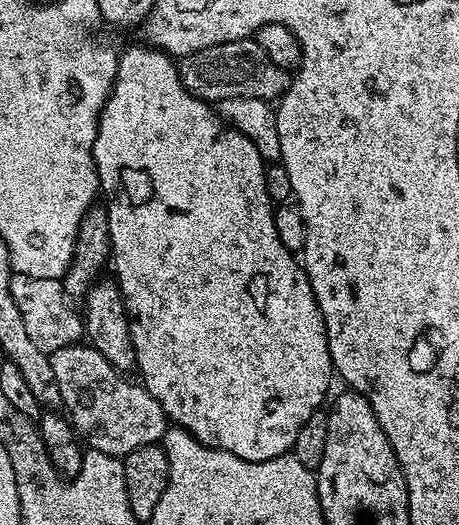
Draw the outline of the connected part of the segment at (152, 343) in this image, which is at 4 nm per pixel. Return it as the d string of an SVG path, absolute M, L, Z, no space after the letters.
M141 45L142 47L130 47L126 52L118 55L118 72L114 75L114 88L111 89L106 104L102 106L102 114L98 116L98 132L96 133L96 141L94 142L94 167L98 170L98 185L101 194L106 194L104 206L106 216L108 217L108 229L110 230L110 249L112 252L112 271L116 276L118 287L122 291L122 300L126 302L126 314L130 316L130 332L132 333L132 345L136 349L136 361L138 362L136 371L140 376L140 382L148 393L152 393L152 397L156 397L156 401L160 401L160 409L164 409L167 420L171 424L174 423L178 427L183 427L186 435L194 435L196 441L200 441L205 447L215 447L221 451L232 453L236 457L240 457L244 461L272 461L276 457L287 454L293 448L296 441L296 433L300 433L304 421L308 421L308 417L312 417L312 413L319 410L327 402L326 394L330 391L330 378L335 378L336 372L334 362L330 359L330 350L328 349L328 337L326 336L326 326L324 325L324 317L318 308L316 297L312 293L312 285L306 276L306 269L296 258L295 252L284 249L284 245L280 245L280 237L276 237L276 225L274 224L275 204L270 202L268 193L266 192L266 168L267 164L260 157L260 153L256 149L256 145L252 145L252 141L248 141L248 137L244 137L244 133L240 133L235 127L228 127L223 123L217 110L204 99L198 99L192 93L188 93L188 89L184 89L184 85L178 76L177 62L165 51L149 45Z

